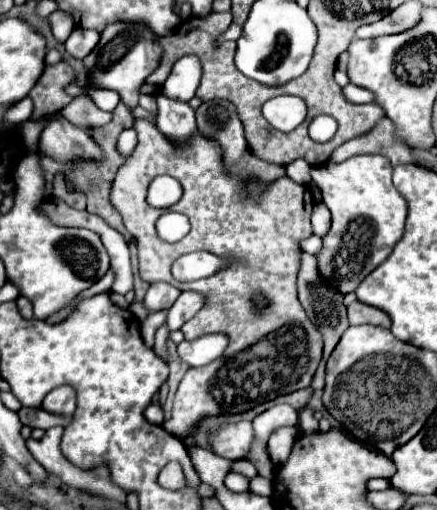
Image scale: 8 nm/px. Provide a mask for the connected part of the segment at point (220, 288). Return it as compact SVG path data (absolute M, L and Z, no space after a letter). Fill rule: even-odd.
M135 119L133 129L139 135L139 143L113 181L111 203L121 213L127 231L139 243L139 273L147 283L167 281L181 291L195 289L207 297L205 307L181 327L185 339L197 339L207 333L227 333L231 339L221 359L205 367L189 369L179 383L173 399L173 417L165 421L163 427L171 435L183 439L193 433L197 421L205 415L241 413L263 401L311 385L323 355L323 337L309 321L297 299L297 271L301 253L299 239L313 233L309 223L313 195L307 185L299 185L285 175L273 183L267 183L261 199L255 201L247 191L245 179L231 175L225 169L223 151L217 141L205 139L199 131L195 131L193 139L189 139L191 147L187 149L177 147L177 143L169 143L165 135L157 131L155 123L147 119ZM159 173L167 173L183 185L181 201L167 209L149 207L145 199L147 185ZM169 211L183 213L191 221L191 233L179 243L159 239L155 231L155 221L159 215ZM191 251L237 257L241 263L207 279L179 283L171 275L171 265L177 257ZM257 293L265 297L273 317L263 317L253 311L253 297ZM269 349L275 349L273 355L269 355Z

